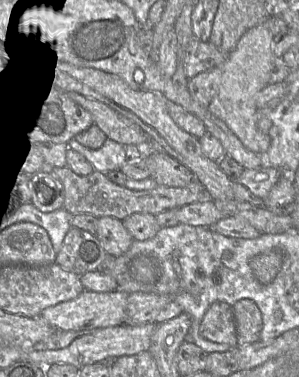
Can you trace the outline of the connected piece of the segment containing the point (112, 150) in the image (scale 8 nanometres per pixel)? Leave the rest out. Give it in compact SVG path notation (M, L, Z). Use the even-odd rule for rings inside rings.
M109 138L98 149L85 147L75 139L70 140L67 147L83 155L94 171L107 173L120 170L126 163L125 146Z

